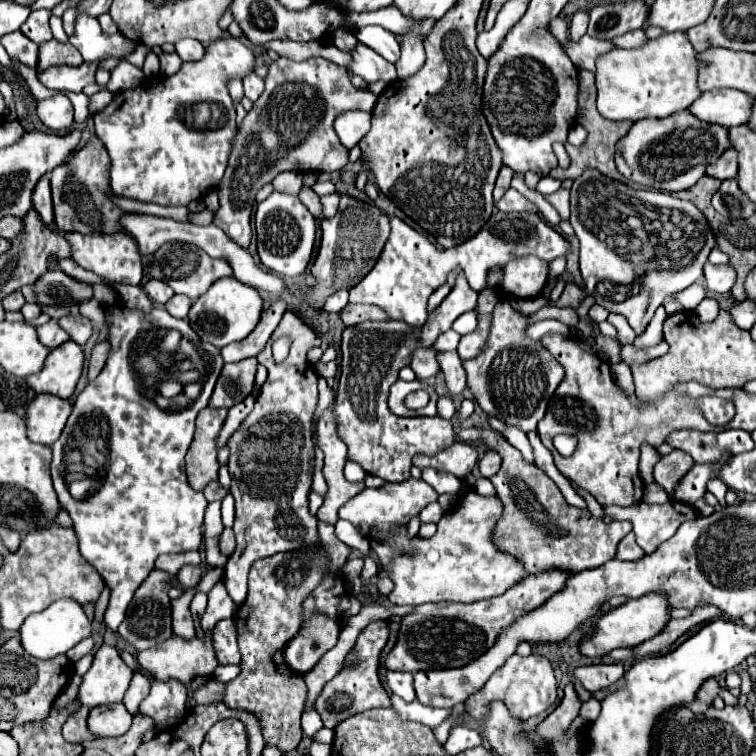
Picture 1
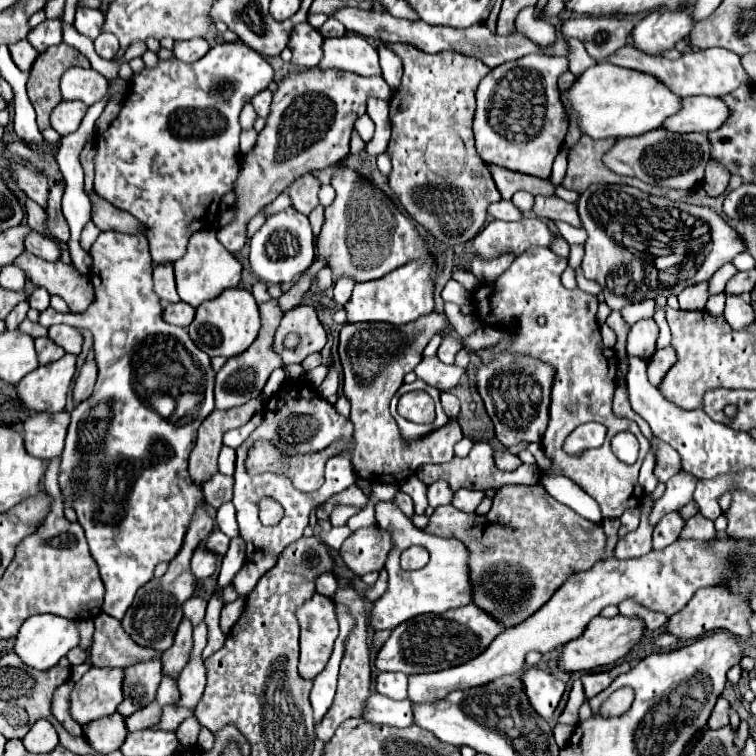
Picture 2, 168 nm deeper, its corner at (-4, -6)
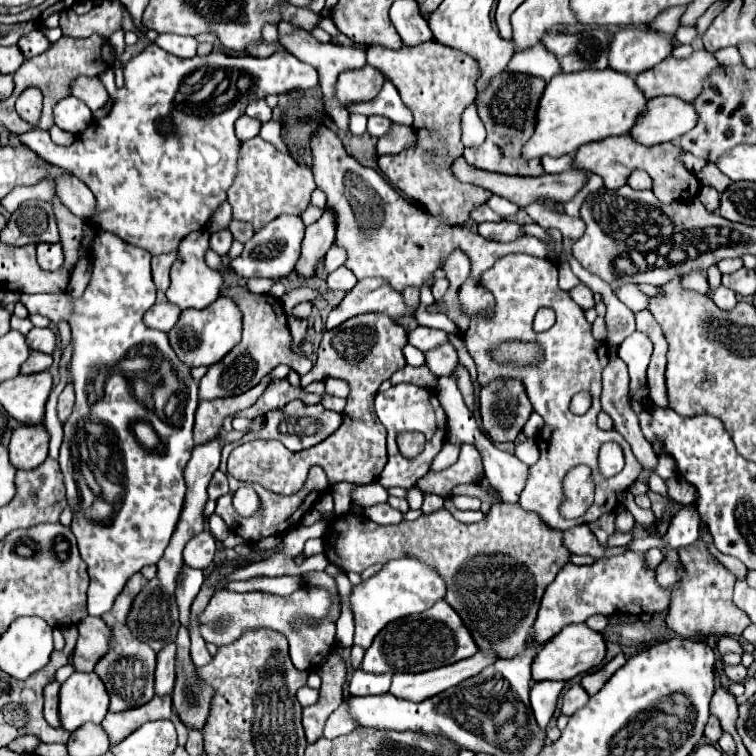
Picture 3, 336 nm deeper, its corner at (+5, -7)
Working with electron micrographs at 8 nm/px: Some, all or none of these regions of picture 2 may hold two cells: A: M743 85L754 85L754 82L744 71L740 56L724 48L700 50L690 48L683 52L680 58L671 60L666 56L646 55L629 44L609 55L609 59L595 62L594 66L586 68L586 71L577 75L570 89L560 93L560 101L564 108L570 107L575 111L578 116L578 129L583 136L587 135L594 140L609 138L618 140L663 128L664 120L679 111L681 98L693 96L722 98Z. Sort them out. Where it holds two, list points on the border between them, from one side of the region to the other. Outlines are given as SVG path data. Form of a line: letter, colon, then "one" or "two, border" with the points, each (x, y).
A: two, border (606, 61), (647, 72), (655, 76), (666, 87), (681, 97)

